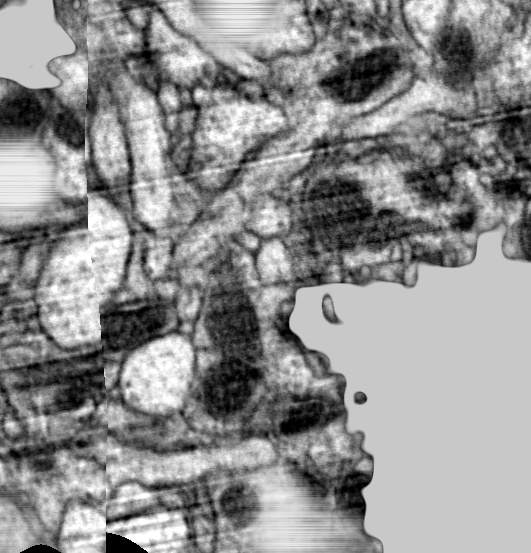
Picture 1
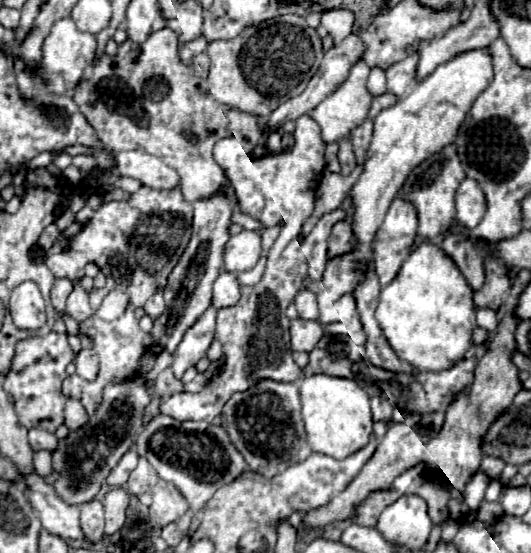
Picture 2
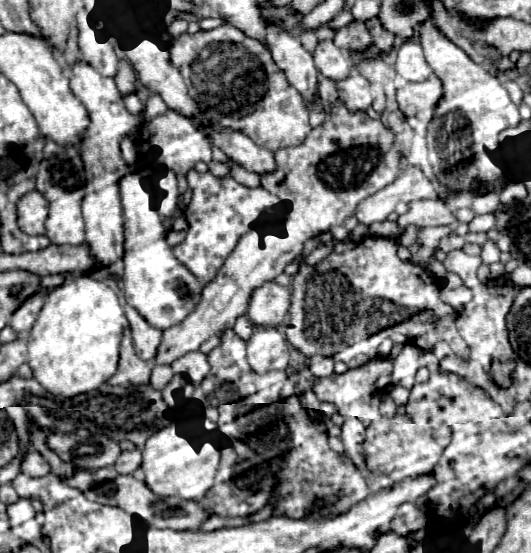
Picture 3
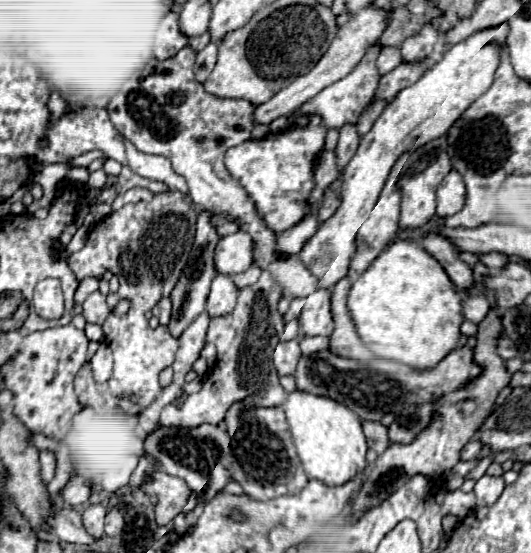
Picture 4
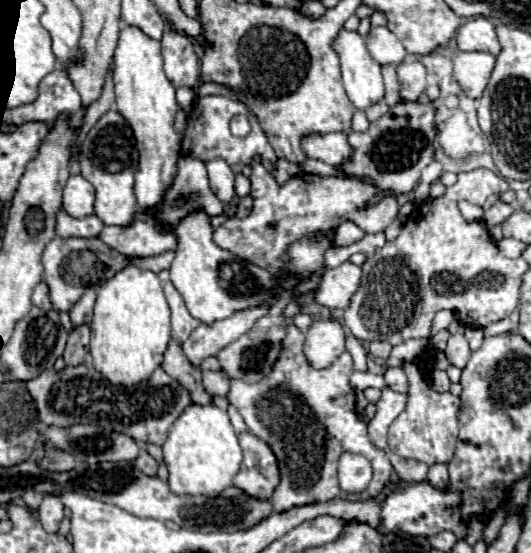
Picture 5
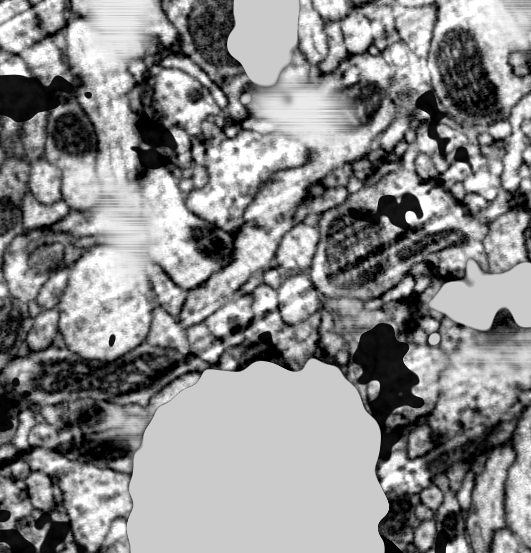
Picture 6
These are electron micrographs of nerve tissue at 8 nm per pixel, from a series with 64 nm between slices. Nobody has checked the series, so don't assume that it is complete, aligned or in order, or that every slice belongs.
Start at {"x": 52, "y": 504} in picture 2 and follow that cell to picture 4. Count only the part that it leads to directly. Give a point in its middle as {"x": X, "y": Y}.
{"x": 67, "y": 524}

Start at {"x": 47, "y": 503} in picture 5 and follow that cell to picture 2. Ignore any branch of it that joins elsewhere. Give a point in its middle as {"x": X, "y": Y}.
{"x": 516, "y": 501}

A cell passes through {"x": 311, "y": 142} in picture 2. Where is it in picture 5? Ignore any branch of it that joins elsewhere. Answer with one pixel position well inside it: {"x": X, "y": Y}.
{"x": 308, "y": 206}

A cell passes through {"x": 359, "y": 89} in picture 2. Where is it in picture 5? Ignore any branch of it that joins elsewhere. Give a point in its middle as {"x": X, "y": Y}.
{"x": 208, "y": 136}

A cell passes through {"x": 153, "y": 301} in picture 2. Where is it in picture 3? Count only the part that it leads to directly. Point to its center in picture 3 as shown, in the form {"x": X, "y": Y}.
{"x": 322, "y": 366}

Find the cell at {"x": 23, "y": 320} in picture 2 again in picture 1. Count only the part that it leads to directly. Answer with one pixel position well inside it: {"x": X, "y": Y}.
{"x": 356, "y": 213}

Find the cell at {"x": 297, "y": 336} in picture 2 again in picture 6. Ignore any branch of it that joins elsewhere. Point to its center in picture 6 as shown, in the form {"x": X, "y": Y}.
{"x": 210, "y": 349}

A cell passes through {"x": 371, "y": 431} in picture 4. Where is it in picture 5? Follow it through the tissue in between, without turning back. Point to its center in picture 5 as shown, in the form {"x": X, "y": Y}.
{"x": 145, "y": 463}

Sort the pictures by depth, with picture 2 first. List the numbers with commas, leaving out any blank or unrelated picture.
2, 4, 1, 3, 6, 5

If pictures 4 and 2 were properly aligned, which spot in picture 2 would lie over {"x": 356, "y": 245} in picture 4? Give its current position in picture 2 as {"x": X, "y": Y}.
{"x": 380, "y": 250}

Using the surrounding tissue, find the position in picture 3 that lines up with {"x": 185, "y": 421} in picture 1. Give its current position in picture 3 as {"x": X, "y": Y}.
{"x": 208, "y": 505}

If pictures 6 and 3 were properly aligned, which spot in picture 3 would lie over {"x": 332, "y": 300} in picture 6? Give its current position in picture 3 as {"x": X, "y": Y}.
{"x": 302, "y": 361}

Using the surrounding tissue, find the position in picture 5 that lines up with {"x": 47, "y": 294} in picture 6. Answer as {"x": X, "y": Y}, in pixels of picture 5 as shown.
{"x": 79, "y": 307}

